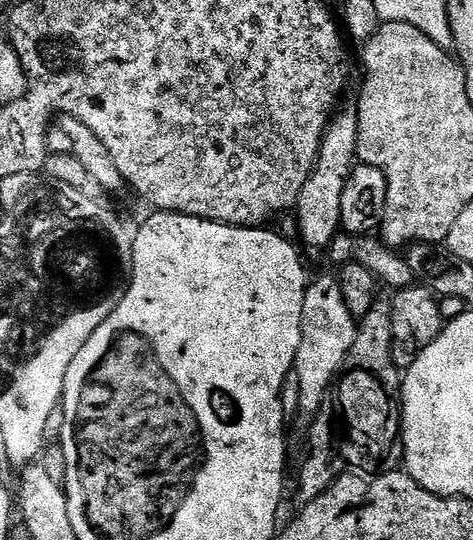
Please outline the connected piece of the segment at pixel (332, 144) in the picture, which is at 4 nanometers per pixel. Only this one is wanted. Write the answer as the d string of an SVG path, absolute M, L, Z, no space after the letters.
M354 110L341 112L339 111L326 127L320 154L314 164L314 172L308 178L308 182L304 182L304 190L300 190L296 209L297 235L302 235L303 242L314 252L325 253L342 232L340 205L344 199L344 186L358 160L358 135L360 134L358 113Z

